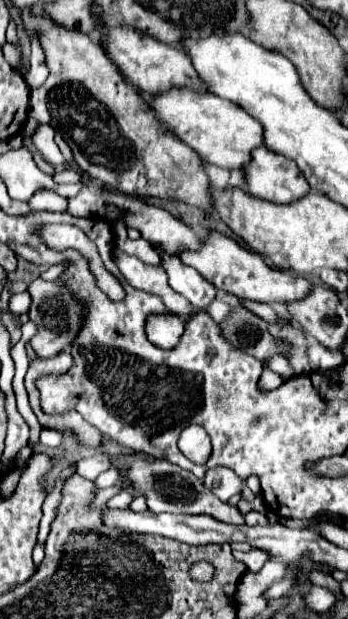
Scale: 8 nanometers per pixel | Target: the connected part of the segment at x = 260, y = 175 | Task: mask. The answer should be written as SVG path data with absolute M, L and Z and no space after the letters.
M267 147L253 151L253 161L245 167L245 173L251 193L273 203L293 203L309 193L297 163Z

